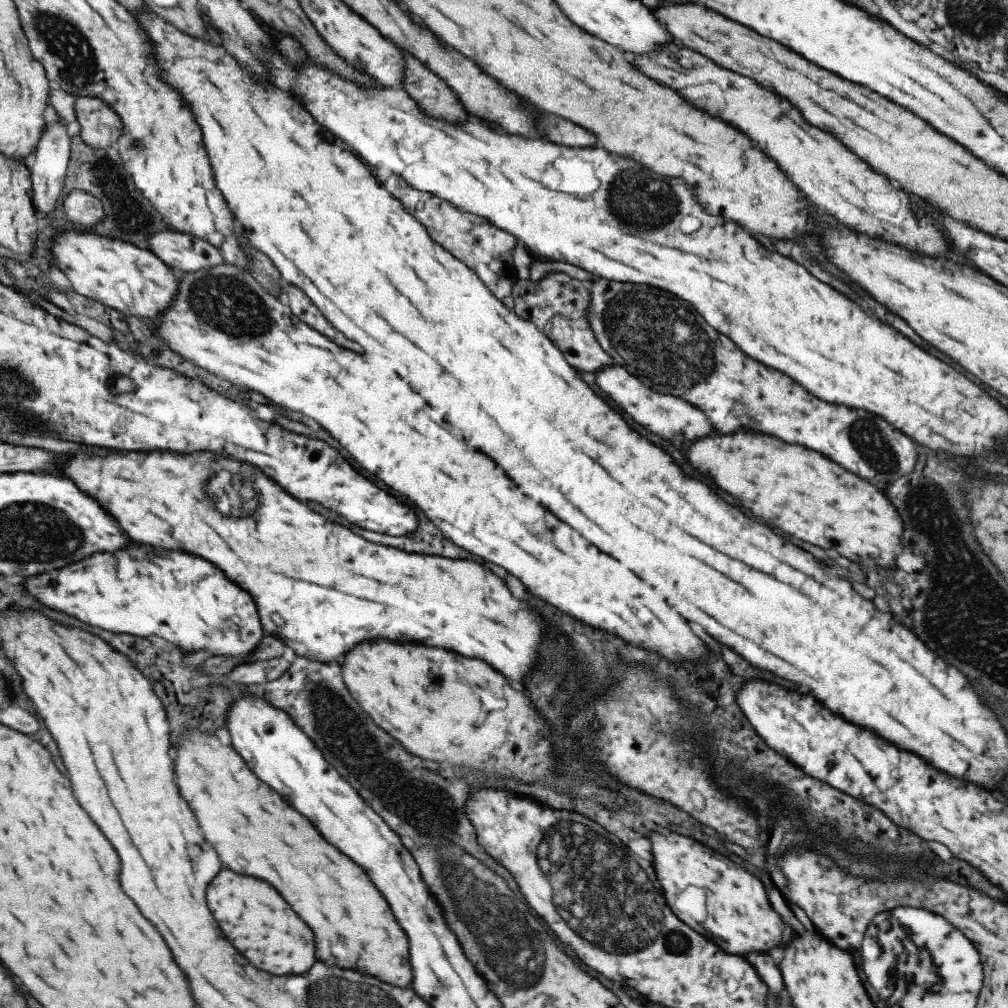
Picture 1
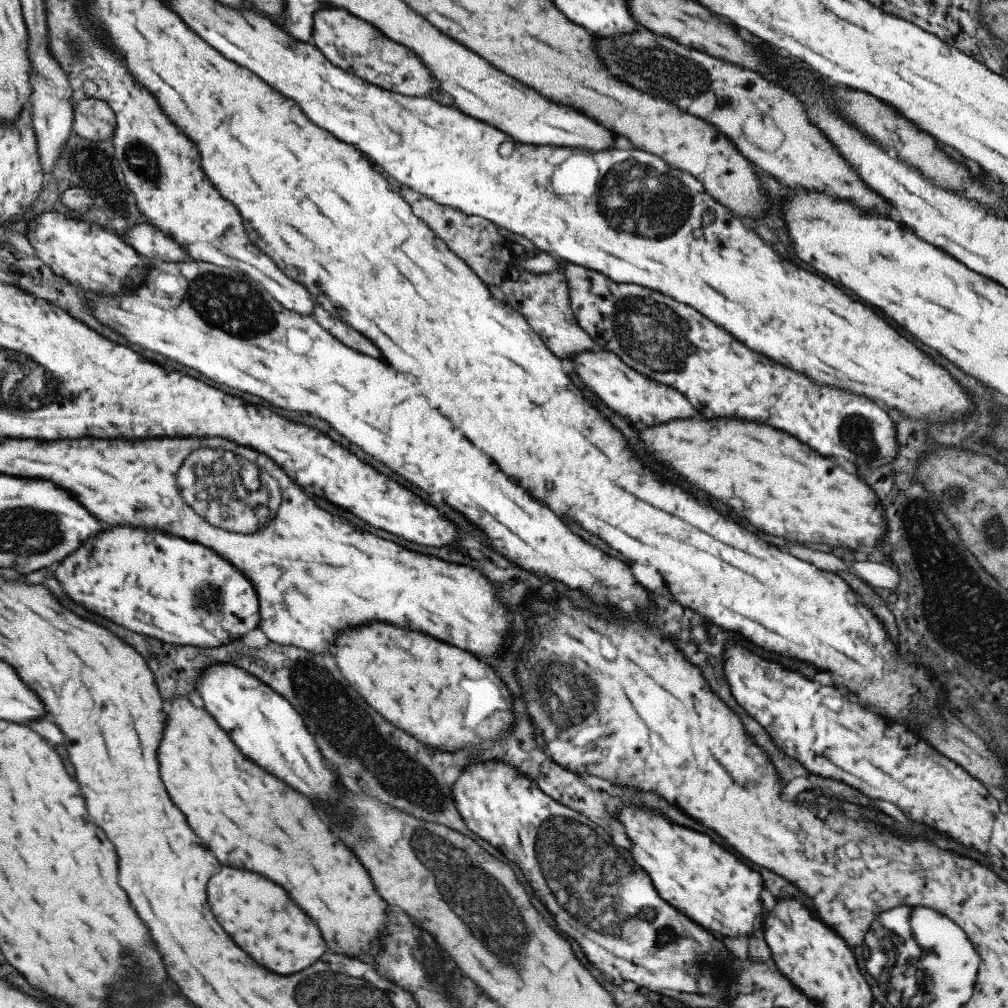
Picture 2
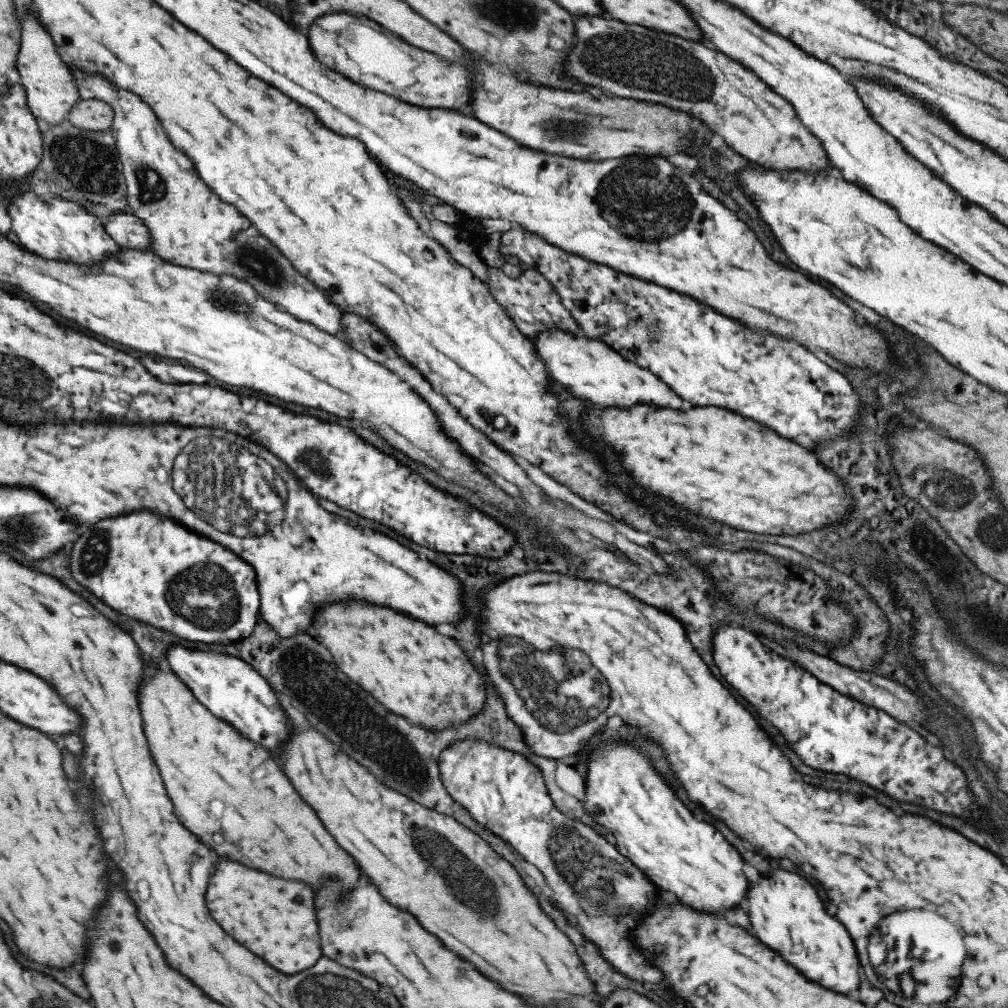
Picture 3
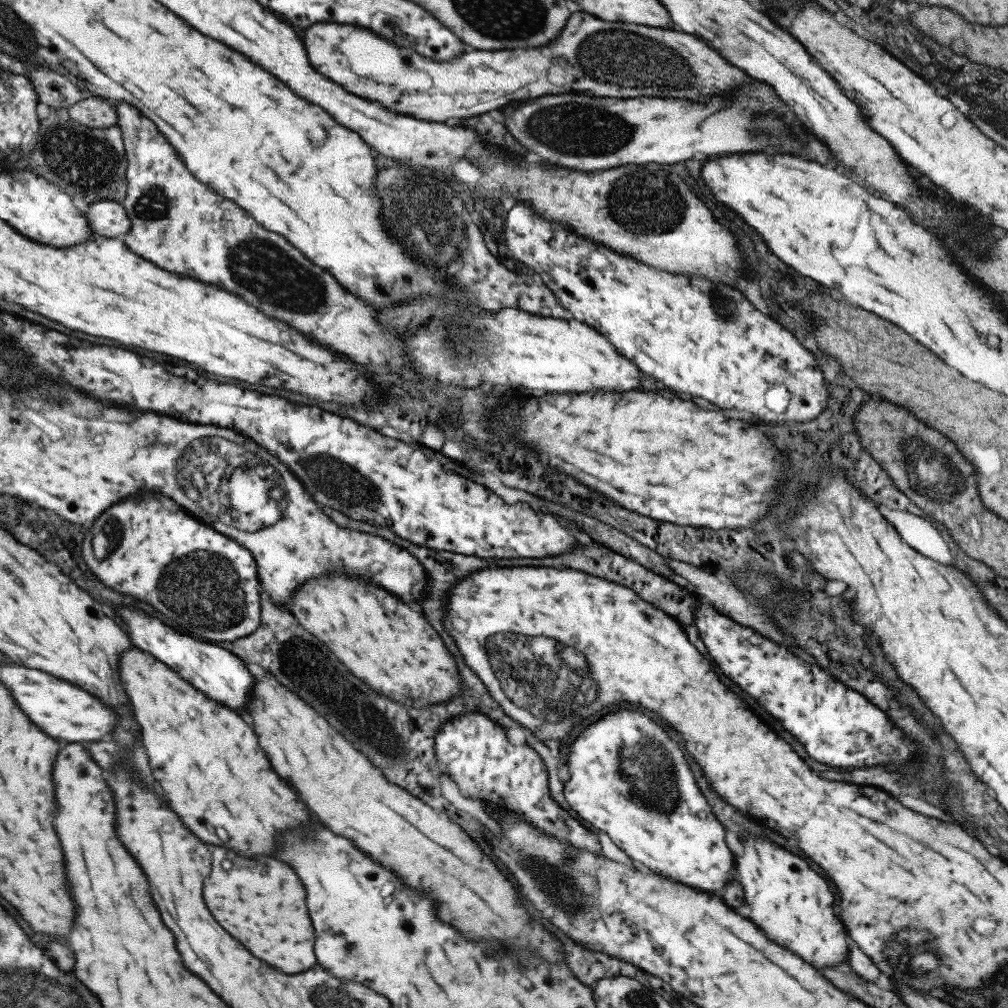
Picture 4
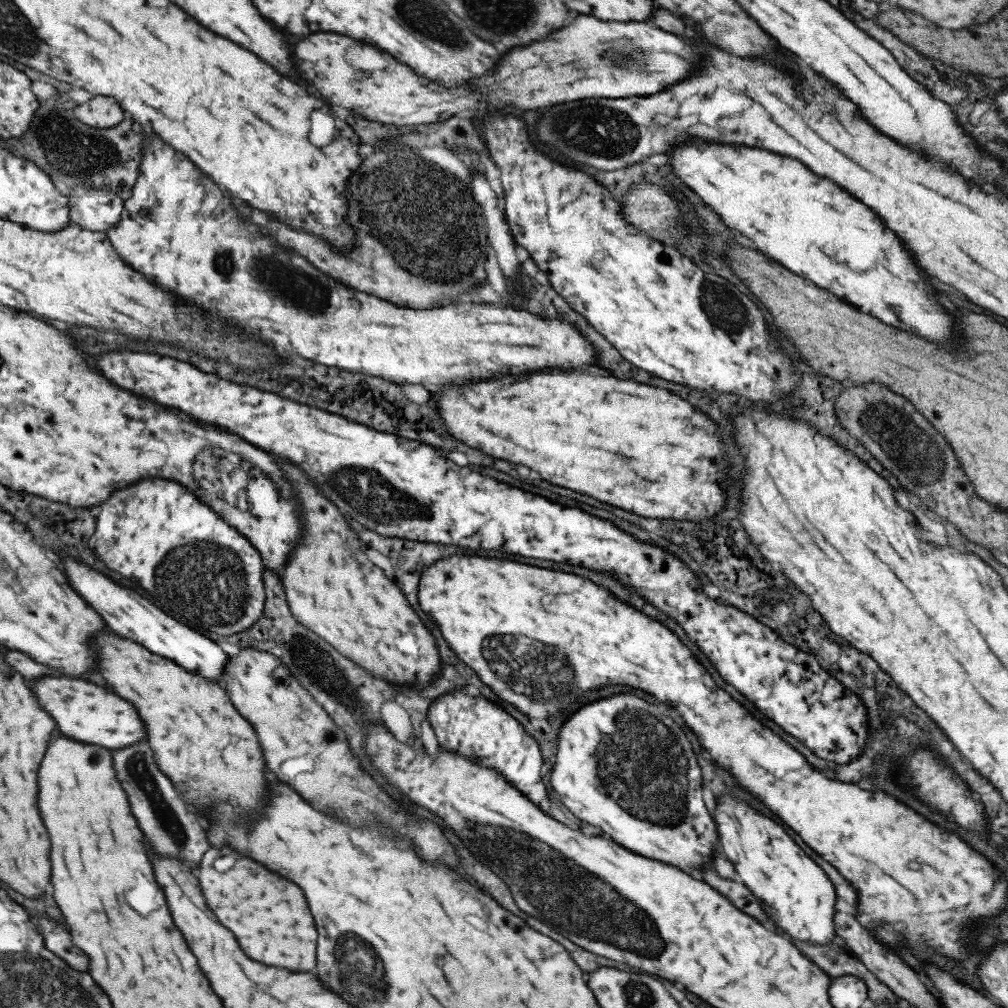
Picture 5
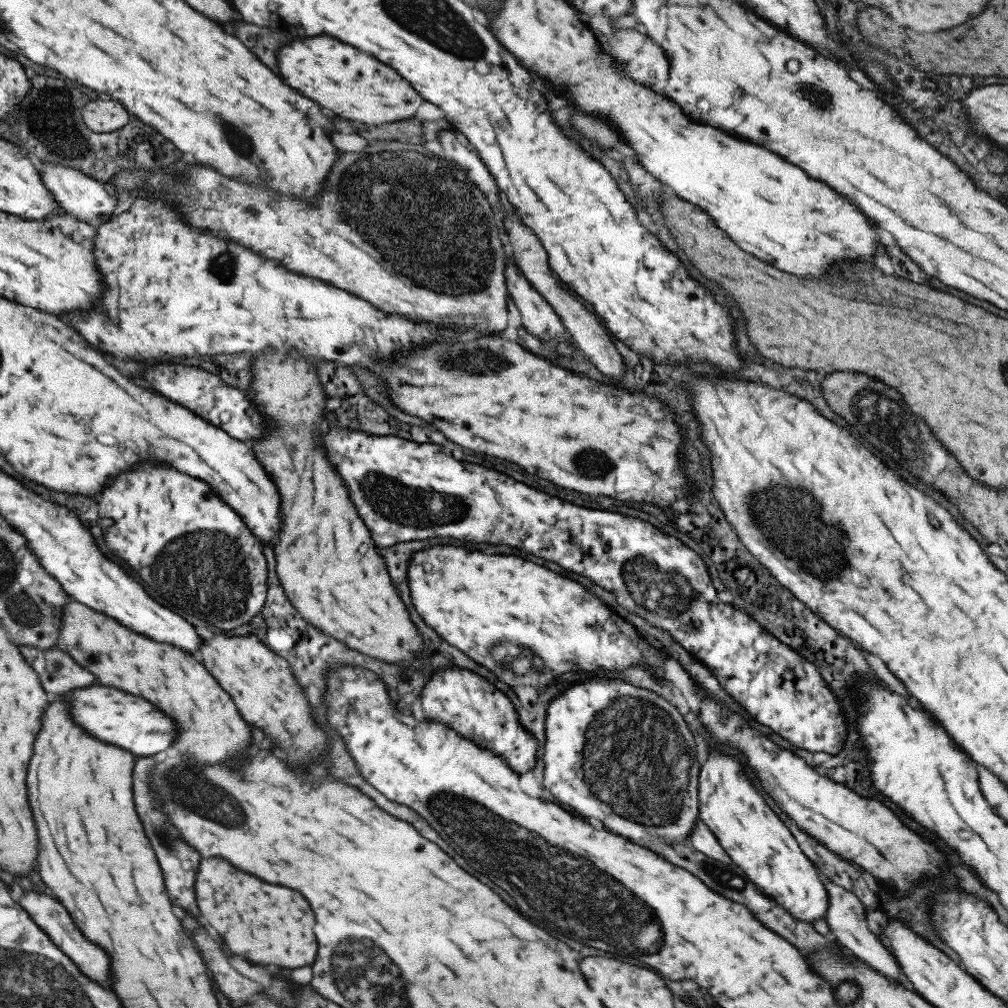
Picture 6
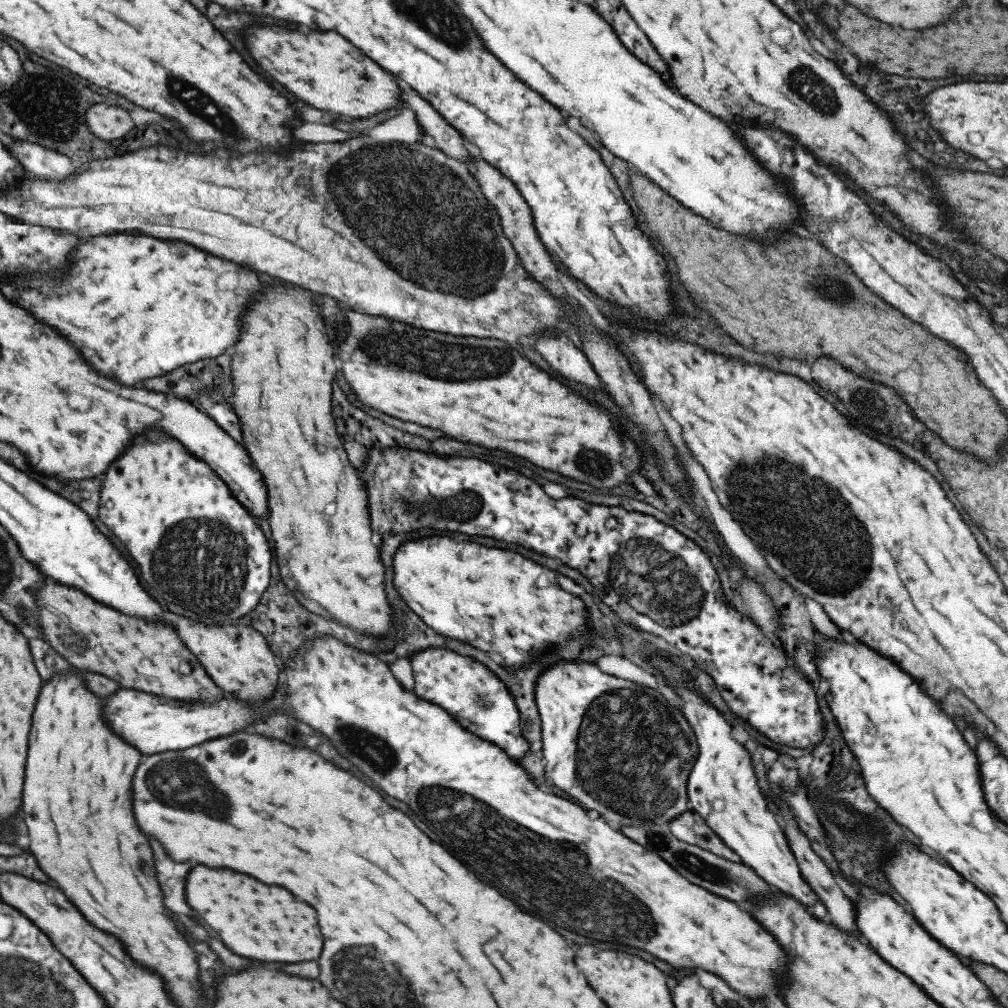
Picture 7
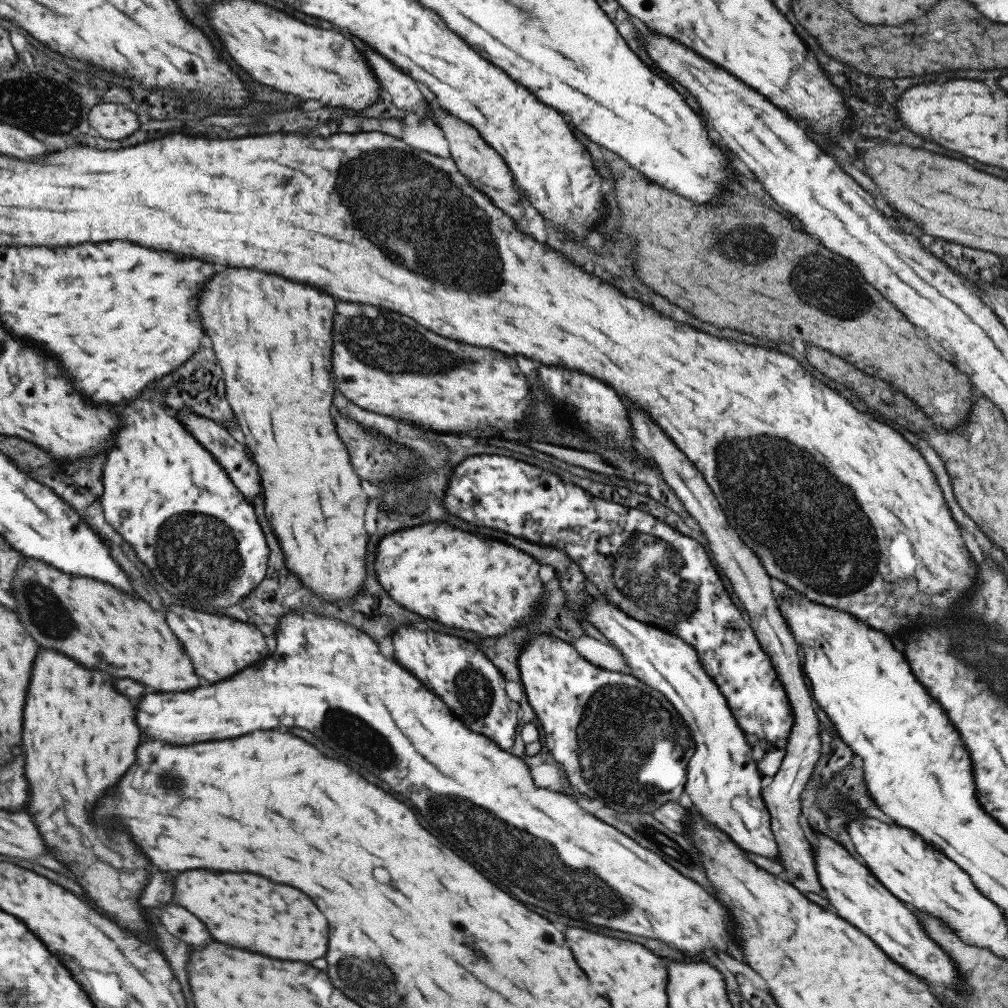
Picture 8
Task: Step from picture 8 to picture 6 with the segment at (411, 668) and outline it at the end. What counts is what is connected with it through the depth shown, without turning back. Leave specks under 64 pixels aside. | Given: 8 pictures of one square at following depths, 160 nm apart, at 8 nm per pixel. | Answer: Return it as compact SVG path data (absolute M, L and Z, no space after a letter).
M458 666L447 670L439 668L428 676L419 699L424 718L454 730L483 750L494 752L519 776L528 776L533 770L537 750L535 737L521 726L510 700L482 676Z

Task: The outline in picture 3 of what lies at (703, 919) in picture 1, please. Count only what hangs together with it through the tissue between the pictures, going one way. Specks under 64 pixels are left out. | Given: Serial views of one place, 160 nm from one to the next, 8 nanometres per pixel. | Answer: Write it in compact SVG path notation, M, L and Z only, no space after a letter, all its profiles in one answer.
M615 741L611 742L611 744L607 744L607 746L603 746L601 750L591 750L591 752L585 752L585 754L587 755L587 764L585 766L586 772L583 777L586 780L584 783L584 794L586 799L582 802L582 807L592 816L592 819L595 822L601 824L607 832L615 837L614 846L618 853L621 854L621 856L628 858L631 861L631 864L638 868L639 872L646 874L646 878L651 884L659 886L661 890L667 890L667 892L675 894L677 900L679 900L679 904L685 904L685 906L689 906L689 908L693 908L693 910L701 910L701 912L713 912L713 914L721 912L723 908L738 906L739 902L741 902L743 898L746 898L749 882L745 879L743 862L741 862L739 854L723 840L723 836L721 836L713 826L709 826L709 824L705 824L705 821L699 821L693 817L691 811L677 799L675 793L673 793L673 789L665 784L665 779L662 779L661 775L657 776L655 770L651 770L651 766L649 766L649 762L647 762L647 758L645 758L643 752L637 752L633 745L627 746L627 743Z

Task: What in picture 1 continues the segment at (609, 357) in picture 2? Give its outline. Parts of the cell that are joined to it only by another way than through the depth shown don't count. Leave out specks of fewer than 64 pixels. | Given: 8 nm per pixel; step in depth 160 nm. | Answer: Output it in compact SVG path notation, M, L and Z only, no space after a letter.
M609 364L607 368L602 368L595 374L597 374L595 382L605 392L605 396L611 402L615 402L633 422L641 424L649 432L653 432L653 434L657 434L657 436L661 436L665 440L679 442L679 444L693 442L693 440L699 440L699 438L711 434L711 426L709 426L707 418L701 414L701 410L689 406L681 398L673 398L669 394L657 394L657 392L645 388L637 378L633 378L621 366Z

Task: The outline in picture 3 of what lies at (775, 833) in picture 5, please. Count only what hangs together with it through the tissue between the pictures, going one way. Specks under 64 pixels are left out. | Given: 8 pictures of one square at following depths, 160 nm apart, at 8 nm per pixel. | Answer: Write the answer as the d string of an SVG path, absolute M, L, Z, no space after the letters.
M777 866L768 875L760 873L760 877L761 882L757 885L749 882L744 905L753 934L765 946L775 950L785 962L797 968L798 973L807 980L843 995L849 994L851 990L857 990L861 980L858 954L845 927L834 916L825 913L815 888L804 877L787 870L779 870Z

